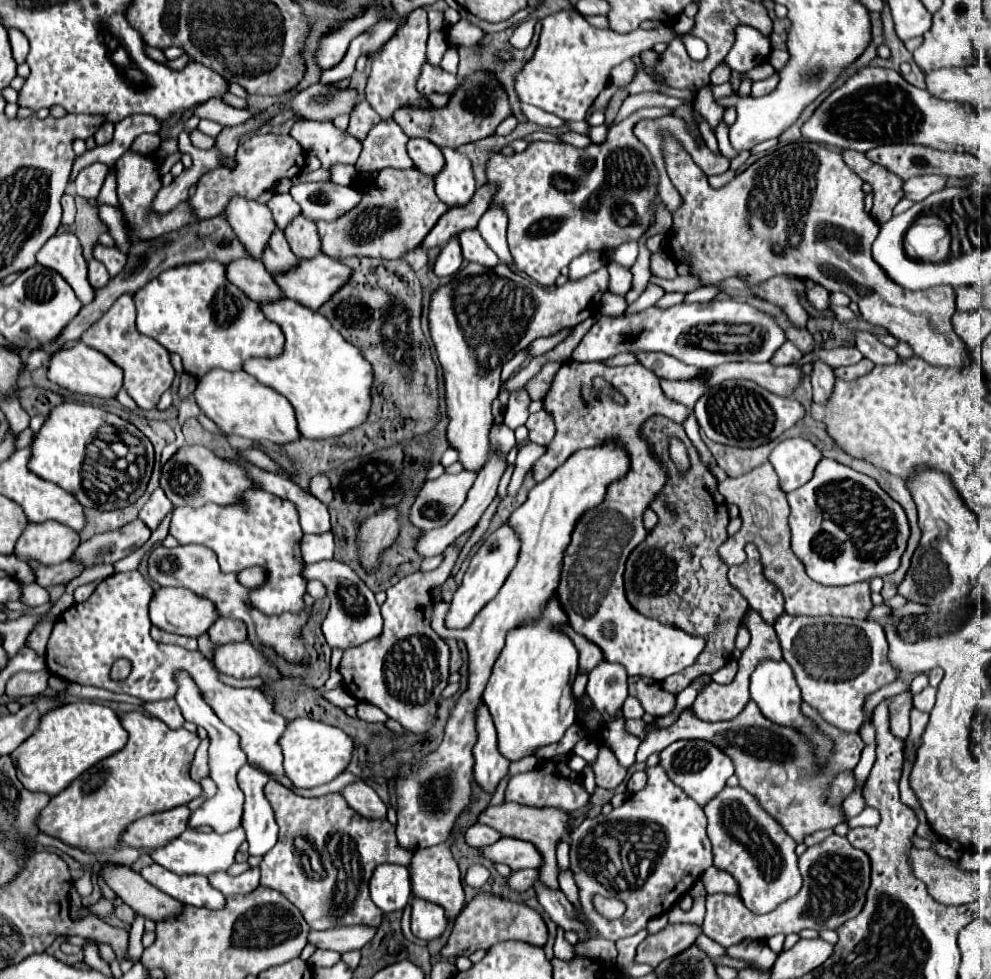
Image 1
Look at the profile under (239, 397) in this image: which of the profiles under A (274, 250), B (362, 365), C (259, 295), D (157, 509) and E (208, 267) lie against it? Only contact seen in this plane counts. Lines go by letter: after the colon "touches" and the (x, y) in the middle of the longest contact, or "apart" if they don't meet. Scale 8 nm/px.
A: apart
B: touches (280, 394)
C: apart
D: apart
E: touches (225, 369)

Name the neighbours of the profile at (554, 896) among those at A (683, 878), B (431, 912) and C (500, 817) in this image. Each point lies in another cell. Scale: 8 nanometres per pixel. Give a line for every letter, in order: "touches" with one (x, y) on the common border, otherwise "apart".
A: touches (585, 930)
B: apart
C: touches (546, 884)

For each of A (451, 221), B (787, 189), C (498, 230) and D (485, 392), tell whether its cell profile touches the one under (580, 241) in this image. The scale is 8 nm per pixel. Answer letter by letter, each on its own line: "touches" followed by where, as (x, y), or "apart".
A: touches (491, 193)
B: touches (649, 150)
C: touches (506, 231)
D: touches (532, 279)

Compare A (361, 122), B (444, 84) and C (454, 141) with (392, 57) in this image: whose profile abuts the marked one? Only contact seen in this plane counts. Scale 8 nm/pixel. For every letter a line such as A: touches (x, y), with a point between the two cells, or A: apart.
A: touches (373, 108)
B: touches (418, 81)
C: touches (412, 108)

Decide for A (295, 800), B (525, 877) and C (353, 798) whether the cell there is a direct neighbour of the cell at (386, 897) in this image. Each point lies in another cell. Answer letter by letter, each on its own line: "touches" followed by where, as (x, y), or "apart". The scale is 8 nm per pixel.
A: touches (370, 879)
B: apart
C: apart

